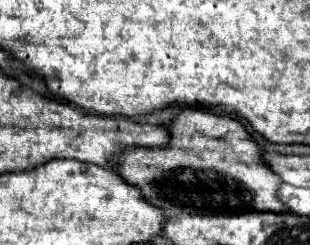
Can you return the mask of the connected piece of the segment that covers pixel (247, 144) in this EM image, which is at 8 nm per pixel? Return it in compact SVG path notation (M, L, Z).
M184 108L180 110L168 124L170 140L166 146L142 148L142 146L128 146L122 154L118 154L116 164L112 170L124 178L126 184L140 190L142 198L146 198L152 206L158 206L168 218L174 212L192 210L194 214L240 214L240 210L280 210L290 212L276 202L276 186L280 186L280 178L264 166L264 150L252 140L246 132L244 124L238 118L218 116L204 110Z

